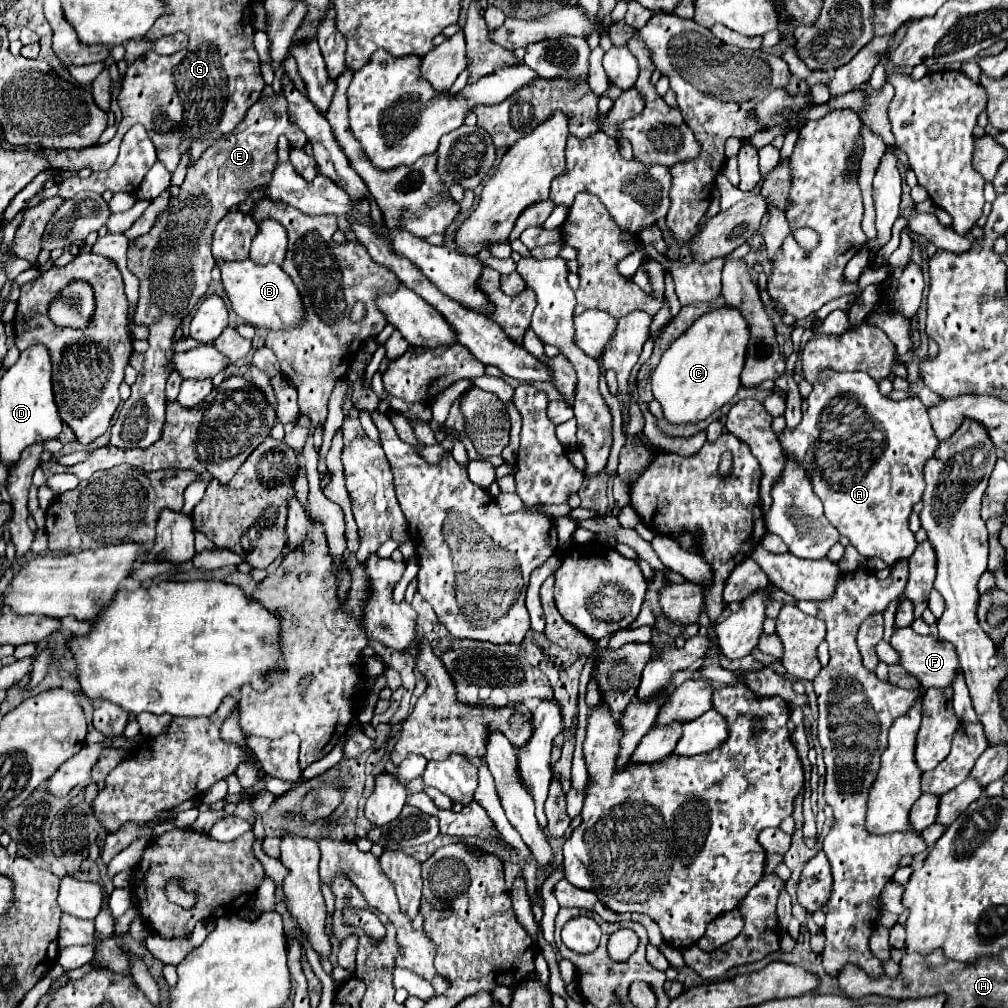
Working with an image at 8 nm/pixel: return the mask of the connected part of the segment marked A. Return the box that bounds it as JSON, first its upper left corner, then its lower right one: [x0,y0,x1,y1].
[778,370,938,566]

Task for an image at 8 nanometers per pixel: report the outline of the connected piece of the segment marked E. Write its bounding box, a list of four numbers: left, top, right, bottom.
[110,94,306,448]

